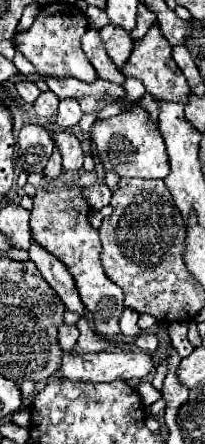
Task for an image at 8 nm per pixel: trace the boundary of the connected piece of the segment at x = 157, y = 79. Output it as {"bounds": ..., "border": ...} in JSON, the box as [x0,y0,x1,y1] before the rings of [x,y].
{"bounds":[119,24,189,104],"border":[[[157,24],[145,34],[143,40],[135,42],[135,48],[133,48],[129,60],[119,70],[123,72],[125,78],[141,80],[145,90],[153,98],[157,98],[159,102],[181,102],[181,104],[189,102],[189,86],[185,82],[185,76],[175,66],[175,62],[171,58],[171,46],[169,46],[169,42],[165,42],[165,38],[161,38],[161,32],[157,30]]]}

